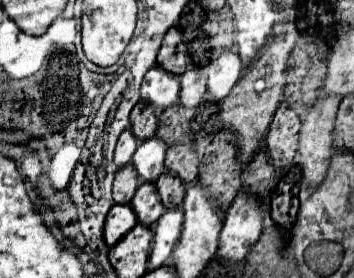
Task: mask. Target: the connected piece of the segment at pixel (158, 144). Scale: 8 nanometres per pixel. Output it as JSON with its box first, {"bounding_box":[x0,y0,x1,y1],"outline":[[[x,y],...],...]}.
{"bounding_box":[132,136,168,182],"outline":[[[152,136],[152,138],[144,140],[138,146],[138,150],[134,152],[132,164],[144,182],[154,182],[166,170],[164,168],[166,148],[168,146],[158,136]]]}

